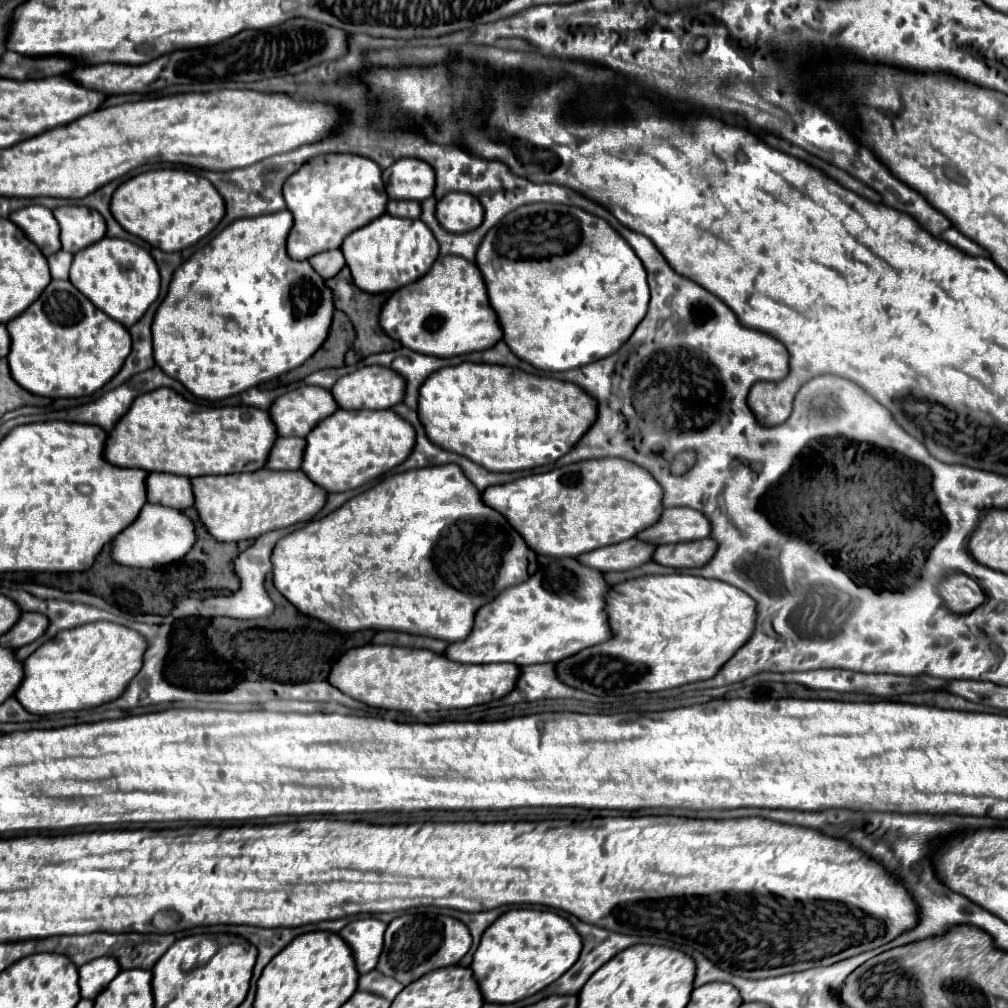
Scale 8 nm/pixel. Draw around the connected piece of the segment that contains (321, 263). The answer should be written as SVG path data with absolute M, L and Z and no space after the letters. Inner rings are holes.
M332 249L332 251L324 251L324 253L310 257L308 263L312 265L312 269L320 277L324 277L324 281L328 281L344 267L344 255L342 255L340 249Z

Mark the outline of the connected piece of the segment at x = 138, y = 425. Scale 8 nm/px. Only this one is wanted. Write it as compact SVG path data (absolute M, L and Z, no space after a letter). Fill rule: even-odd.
M154 389L134 399L128 413L114 425L108 433L104 459L118 467L136 467L148 473L162 471L184 477L200 477L200 475L228 475L242 471L262 469L270 447L276 439L276 431L272 421L268 421L268 411L248 406L200 407L178 395L174 389Z

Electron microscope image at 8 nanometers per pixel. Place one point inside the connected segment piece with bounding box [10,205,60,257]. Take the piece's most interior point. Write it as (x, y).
(37, 222)

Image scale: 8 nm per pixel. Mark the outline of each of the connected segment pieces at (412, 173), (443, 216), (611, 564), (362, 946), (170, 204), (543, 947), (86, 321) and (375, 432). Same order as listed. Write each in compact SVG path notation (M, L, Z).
M398 159L384 177L390 199L424 201L434 191L434 169L422 159Z
M448 193L438 201L436 219L450 233L466 233L482 223L480 201L470 193Z
M628 539L616 545L606 545L600 547L592 553L584 553L580 557L576 557L576 561L596 569L596 571L626 571L626 569L634 569L640 567L642 563L650 561L652 551L656 549L656 545L652 543L642 543L638 539Z
M356 919L350 921L338 935L350 945L358 973L368 973L376 967L382 953L386 923L378 919Z
M154 169L126 179L112 195L114 219L132 235L162 251L182 251L206 237L224 217L224 201L212 183L186 169Z
M512 909L482 933L470 969L488 1003L514 1003L554 983L576 963L580 949L580 935L560 915L538 909Z
M50 281L42 295L6 327L12 339L8 363L14 381L50 399L92 395L120 371L132 349L128 329L96 309L70 281Z
M344 411L322 419L306 437L302 471L328 493L356 489L400 465L414 447L414 429L392 411Z

